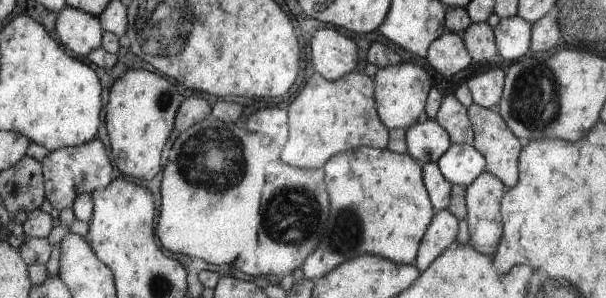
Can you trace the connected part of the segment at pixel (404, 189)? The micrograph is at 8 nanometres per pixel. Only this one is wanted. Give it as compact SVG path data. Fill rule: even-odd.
M362 146L334 154L326 162L326 185L330 187L330 219L326 239L306 258L305 277L319 280L344 261L362 253L382 255L400 265L412 264L436 209L422 179L422 169L408 154Z

